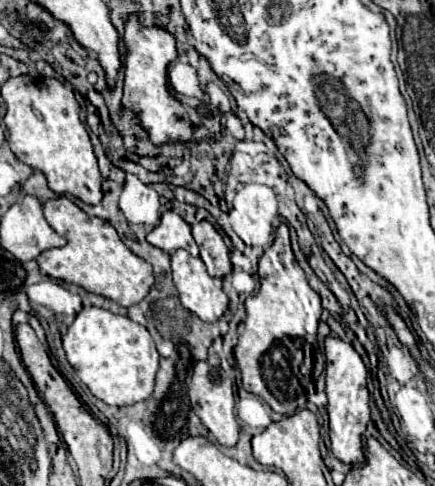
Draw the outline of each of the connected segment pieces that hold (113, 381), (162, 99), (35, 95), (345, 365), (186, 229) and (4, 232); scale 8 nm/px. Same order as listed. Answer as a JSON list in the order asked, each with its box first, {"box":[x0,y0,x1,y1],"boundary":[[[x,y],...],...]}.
[{"box":[63,308,159,406],"boundary":[[[83,308],[63,336],[63,350],[91,394],[111,406],[127,406],[153,394],[159,354],[145,326],[103,308]]]},{"box":[121,14,195,146],"boundary":[[[131,14],[125,20],[123,40],[127,46],[127,88],[121,106],[125,110],[133,110],[139,116],[141,128],[147,132],[149,142],[155,146],[193,140],[195,126],[191,124],[181,102],[173,98],[167,86],[167,66],[177,58],[175,38],[159,26],[143,26],[139,22],[139,14]]]},{"box":[1,76,103,204],"boundary":[[[17,76],[9,78],[3,88],[1,96],[7,104],[7,114],[3,116],[3,122],[9,130],[9,146],[13,154],[31,166],[33,170],[41,170],[49,182],[49,188],[55,194],[71,194],[85,204],[99,204],[103,194],[101,194],[101,174],[97,168],[97,158],[89,140],[89,134],[79,118],[79,102],[75,100],[75,94],[71,88],[63,86],[55,78],[33,78],[33,76]]]},{"box":[325,336,371,464],"boundary":[[[333,336],[325,338],[325,358],[325,393],[329,398],[327,412],[331,452],[335,454],[335,458],[339,458],[345,464],[361,464],[365,460],[361,438],[367,428],[367,422],[371,421],[365,362],[349,342],[343,342],[341,338],[333,338]]]},{"box":[147,210,199,256],"boundary":[[[171,210],[165,212],[161,222],[147,234],[147,242],[169,254],[183,248],[191,256],[199,256],[199,248],[191,236],[191,226]]]},{"box":[1,196,65,260],"boundary":[[[25,196],[1,218],[1,244],[17,260],[33,260],[49,248],[65,246],[65,238],[47,224],[41,202],[35,196]]]}]

